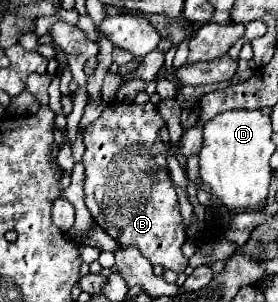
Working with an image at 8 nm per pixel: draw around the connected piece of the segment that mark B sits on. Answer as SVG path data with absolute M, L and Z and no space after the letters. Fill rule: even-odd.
M122 104L118 108L106 108L100 118L86 126L84 132L84 168L86 168L86 180L84 180L84 196L86 206L90 214L94 216L96 224L110 234L120 246L138 248L152 264L162 264L164 268L170 268L174 272L184 272L188 266L188 260L182 256L182 244L186 242L186 232L180 216L180 204L178 194L172 184L170 172L168 172L168 148L172 148L172 142L164 142L160 132L166 128L164 118L160 116L158 108L154 104Z

